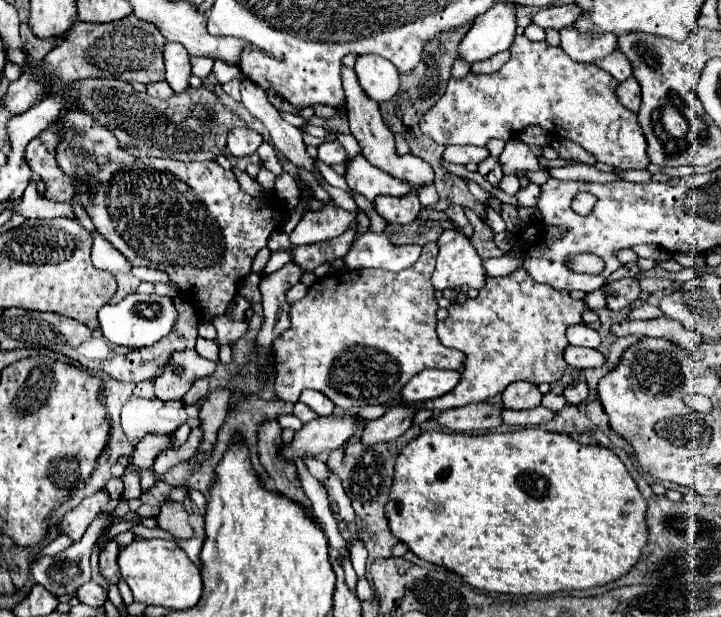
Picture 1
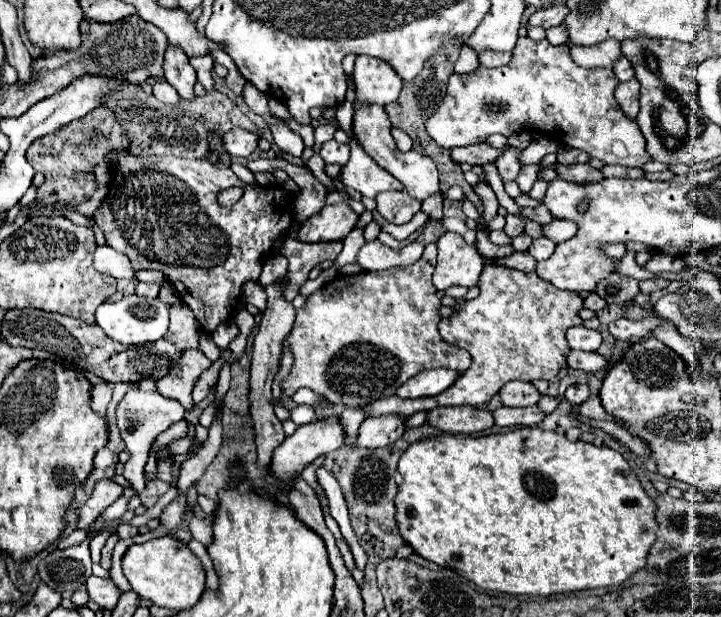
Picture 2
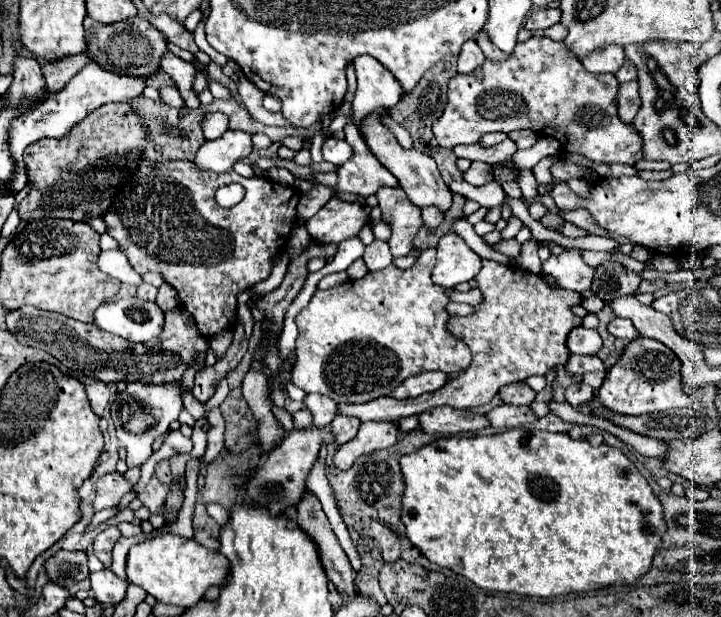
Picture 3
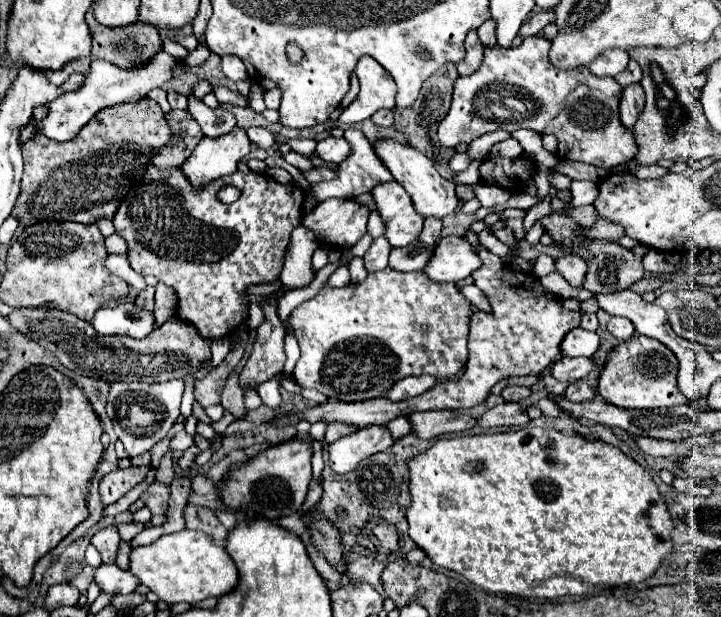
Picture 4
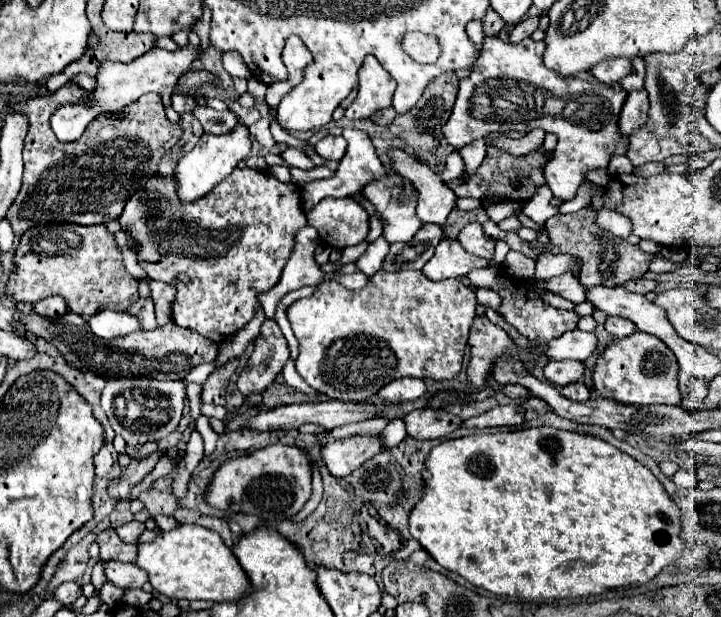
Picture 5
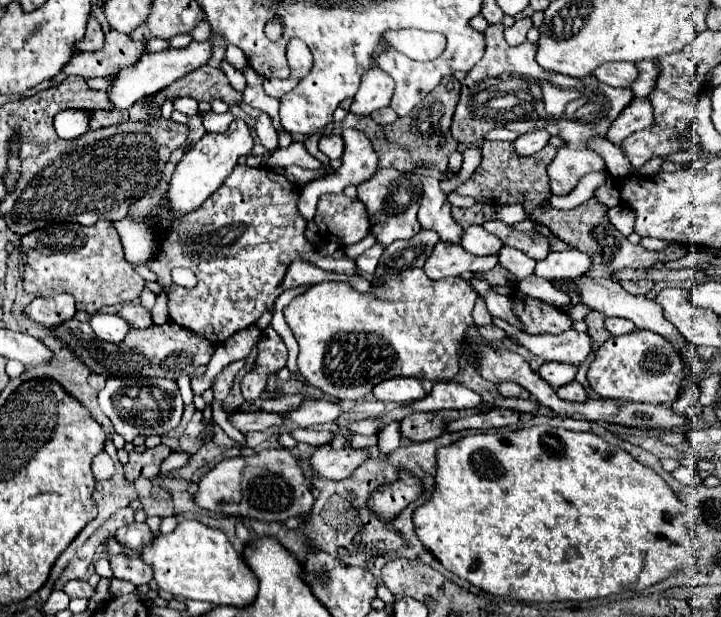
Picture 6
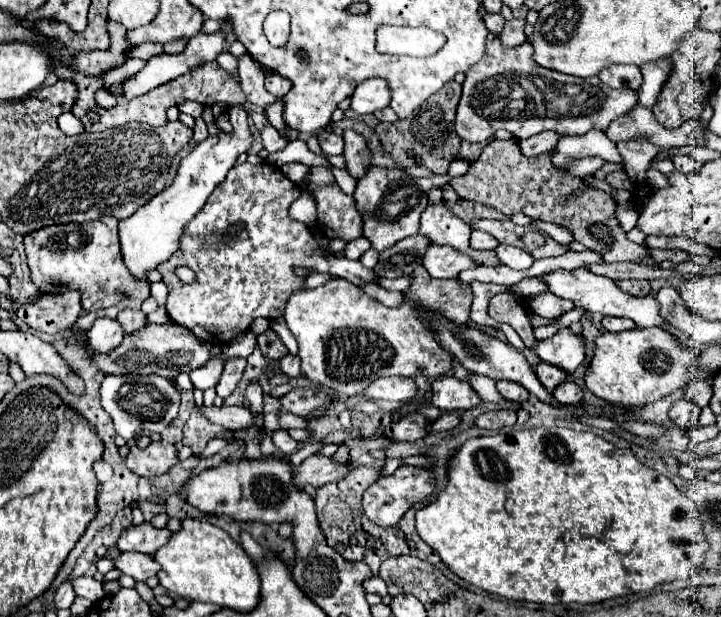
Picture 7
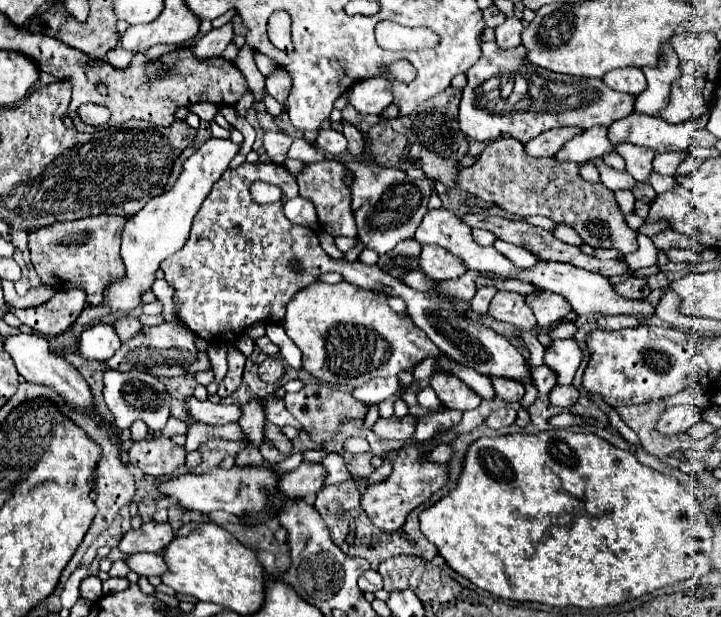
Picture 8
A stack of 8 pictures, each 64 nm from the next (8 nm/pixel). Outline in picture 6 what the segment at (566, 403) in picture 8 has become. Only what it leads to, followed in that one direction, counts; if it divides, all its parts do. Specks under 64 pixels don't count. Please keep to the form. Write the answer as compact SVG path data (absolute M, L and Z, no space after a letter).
M570 382L570 384L564 384L556 390L556 394L562 398L562 400L570 400L570 402L584 402L588 396L586 396L586 390L580 382Z

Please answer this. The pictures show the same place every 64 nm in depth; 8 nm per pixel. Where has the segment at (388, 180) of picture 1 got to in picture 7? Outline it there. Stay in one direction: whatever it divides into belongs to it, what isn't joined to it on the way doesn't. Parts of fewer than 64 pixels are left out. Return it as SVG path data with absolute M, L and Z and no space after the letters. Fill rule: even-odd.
M344 130L344 142L346 142L346 146L344 146L346 170L350 172L350 176L354 180L360 180L372 166L372 152L370 152L364 136L360 136L354 130ZM302 192L300 198L290 206L290 216L312 226L316 222L316 200L310 192Z

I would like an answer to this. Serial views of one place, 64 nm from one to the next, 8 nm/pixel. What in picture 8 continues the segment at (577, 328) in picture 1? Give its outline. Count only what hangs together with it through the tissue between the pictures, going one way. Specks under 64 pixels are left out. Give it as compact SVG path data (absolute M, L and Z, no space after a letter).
M572 338L552 340L544 352L544 364L558 374L558 384L572 384L574 372L578 370L582 358L584 354Z

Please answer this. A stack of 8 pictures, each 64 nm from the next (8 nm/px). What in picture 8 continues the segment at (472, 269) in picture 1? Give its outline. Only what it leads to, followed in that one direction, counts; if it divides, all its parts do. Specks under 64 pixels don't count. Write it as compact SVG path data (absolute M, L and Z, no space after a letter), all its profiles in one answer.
M436 246L422 248L420 268L424 274L428 274L434 280L452 280L466 272L464 262L440 246L438 248Z

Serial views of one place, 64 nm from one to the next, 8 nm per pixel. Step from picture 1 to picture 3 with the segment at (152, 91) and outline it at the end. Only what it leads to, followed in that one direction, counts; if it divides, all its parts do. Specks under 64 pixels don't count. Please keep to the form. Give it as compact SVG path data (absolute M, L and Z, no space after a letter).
M162 86L158 92L160 92L160 98L162 98L164 104L174 106L174 108L184 106L184 100L180 98L180 92L178 92L174 86Z

